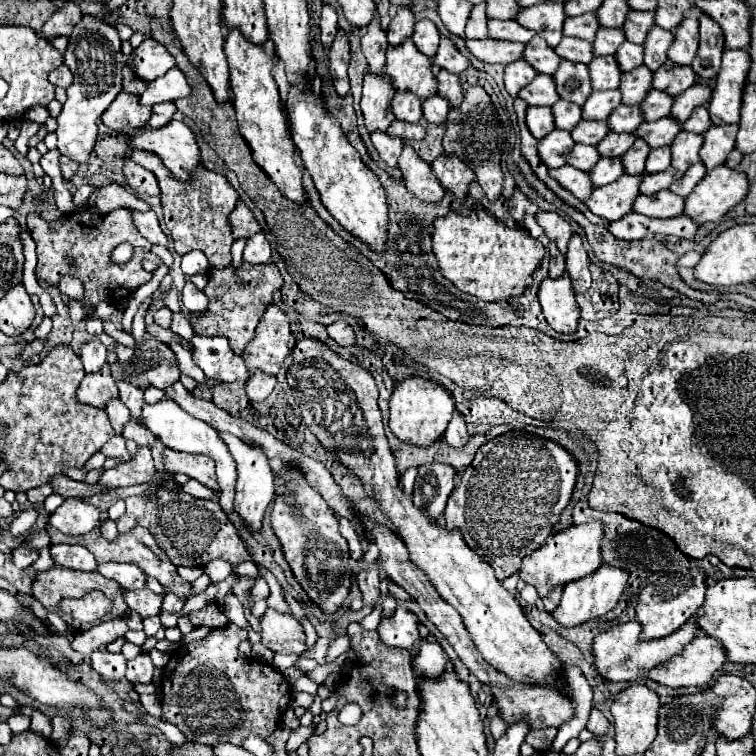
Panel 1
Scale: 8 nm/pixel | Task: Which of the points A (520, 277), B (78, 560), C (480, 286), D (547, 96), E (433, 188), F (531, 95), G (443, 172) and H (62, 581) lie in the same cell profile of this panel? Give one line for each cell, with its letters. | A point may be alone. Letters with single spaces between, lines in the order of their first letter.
A C
B
D F
E
G
H

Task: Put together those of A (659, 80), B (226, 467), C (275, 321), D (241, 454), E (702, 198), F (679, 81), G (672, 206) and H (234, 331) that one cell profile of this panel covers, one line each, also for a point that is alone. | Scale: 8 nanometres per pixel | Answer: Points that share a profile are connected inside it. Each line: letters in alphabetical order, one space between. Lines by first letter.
A F
B
C
D
E
G
H

